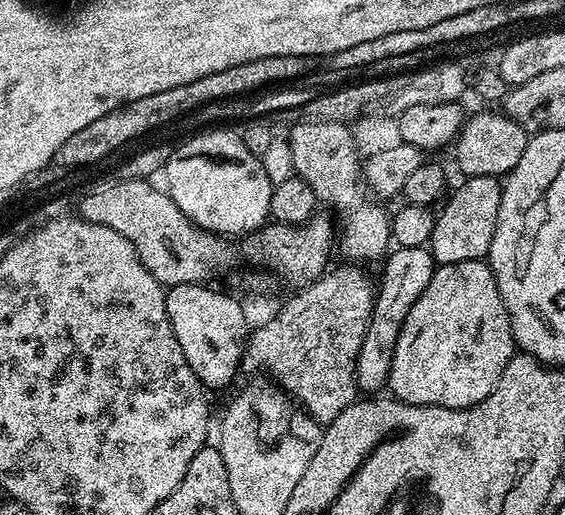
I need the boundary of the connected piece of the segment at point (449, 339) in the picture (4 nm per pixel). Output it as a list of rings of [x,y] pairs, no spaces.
[[[481,259],[444,263],[435,270],[424,293],[412,305],[396,349],[392,353],[392,369],[388,391],[393,398],[412,406],[444,406],[448,409],[464,409],[484,401],[500,381],[508,361],[516,354],[514,334],[510,318],[504,309],[496,277],[489,262]]]

